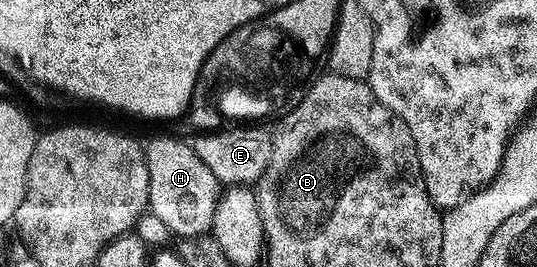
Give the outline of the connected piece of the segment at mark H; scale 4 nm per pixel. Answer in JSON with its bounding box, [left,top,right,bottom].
[144,135,222,237]

